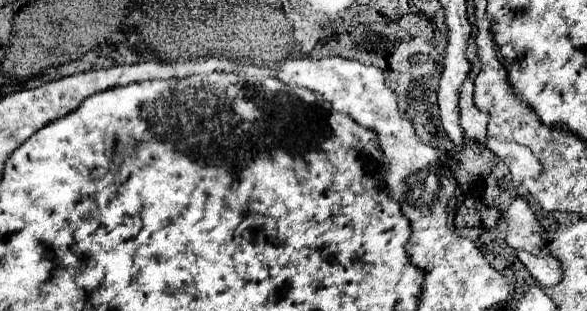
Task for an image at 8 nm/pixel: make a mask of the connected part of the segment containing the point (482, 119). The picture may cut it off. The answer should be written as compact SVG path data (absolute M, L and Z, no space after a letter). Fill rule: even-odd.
M467 79L461 85L461 99L459 99L459 107L461 107L461 127L465 131L467 139L475 139L477 143L485 145L485 129L487 129L487 121L489 115L479 111L473 103L473 79Z

